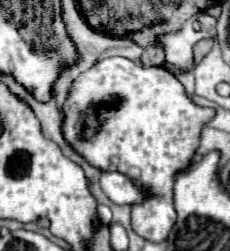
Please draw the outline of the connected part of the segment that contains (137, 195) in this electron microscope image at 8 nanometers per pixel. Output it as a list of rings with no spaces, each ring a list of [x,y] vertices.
[[[103,171],[99,177],[99,185],[103,189],[103,193],[119,205],[133,205],[143,201],[145,193],[133,185],[133,181],[129,181],[123,173],[109,173]]]

